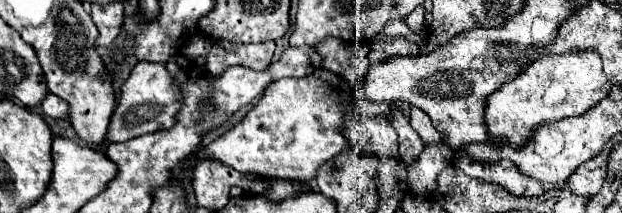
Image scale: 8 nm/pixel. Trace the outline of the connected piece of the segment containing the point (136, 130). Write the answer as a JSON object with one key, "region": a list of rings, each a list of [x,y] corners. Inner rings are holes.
{"region":[[[140,61],[132,69],[130,77],[124,81],[120,93],[118,107],[112,113],[104,143],[124,143],[134,137],[154,133],[158,129],[170,129],[174,125],[174,113],[178,113],[178,87],[172,83],[170,73],[166,71],[164,63],[150,63],[150,61]]]}

